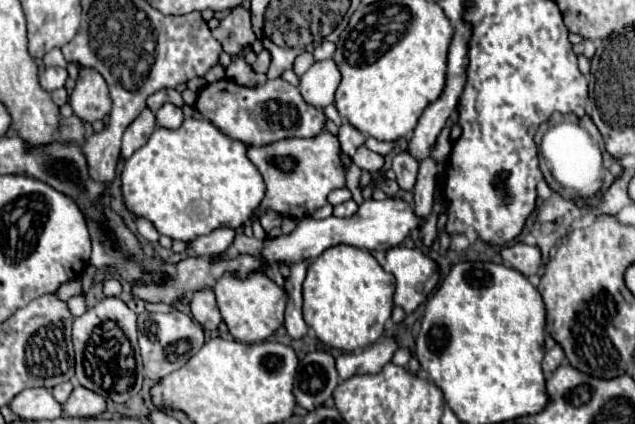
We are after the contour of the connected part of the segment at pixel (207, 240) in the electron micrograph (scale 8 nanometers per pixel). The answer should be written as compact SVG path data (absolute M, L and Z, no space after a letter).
M215 229L209 235L195 237L193 241L173 241L171 249L173 253L185 253L187 249L193 249L197 257L211 257L223 253L231 243L233 243L235 231L233 229Z

